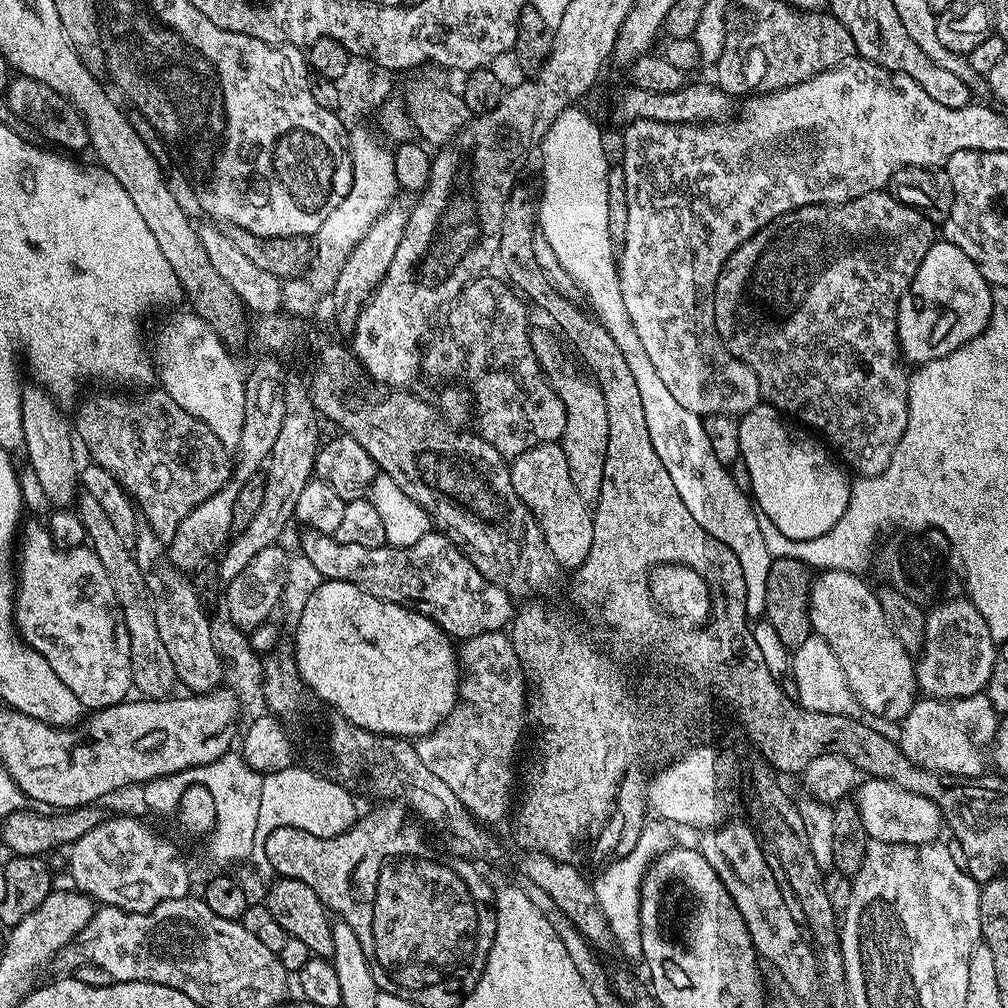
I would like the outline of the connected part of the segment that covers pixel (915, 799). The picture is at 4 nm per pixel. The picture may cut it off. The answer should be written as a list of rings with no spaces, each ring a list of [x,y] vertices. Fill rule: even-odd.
[[[865,779],[855,793],[854,803],[860,810],[862,826],[869,840],[891,844],[931,844],[939,837],[936,835],[940,828],[942,832],[942,817],[938,805],[929,796],[910,794],[910,790],[894,786],[894,782]]]

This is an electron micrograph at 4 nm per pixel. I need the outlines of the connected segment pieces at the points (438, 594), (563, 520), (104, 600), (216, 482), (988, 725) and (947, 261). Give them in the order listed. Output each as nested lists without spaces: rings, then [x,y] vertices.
[[[429,530],[410,546],[368,547],[338,543],[330,534],[307,531],[302,542],[305,556],[323,579],[350,582],[368,594],[394,602],[430,618],[453,638],[507,629],[513,622],[514,600],[506,589],[478,583],[476,568],[455,542],[439,530]]]
[[[559,443],[534,446],[511,461],[510,471],[514,490],[538,522],[546,546],[557,565],[561,569],[568,568],[567,570],[580,568],[582,562],[586,562],[586,554],[590,554],[590,542],[594,542],[594,526],[589,505],[584,504],[582,498],[578,498],[578,490],[574,490],[574,482],[570,482],[570,466],[566,466],[563,447]]]
[[[43,523],[34,525],[25,536],[23,533],[22,544],[23,540],[24,550],[21,554],[19,551],[18,554],[18,593],[14,613],[19,635],[30,647],[38,650],[38,654],[42,654],[42,658],[46,658],[46,662],[50,662],[50,670],[54,670],[54,674],[58,674],[58,678],[62,678],[62,682],[66,682],[66,686],[70,686],[70,690],[74,690],[74,698],[78,698],[78,702],[82,702],[85,710],[99,710],[124,703],[125,700],[129,699],[130,693],[134,688],[132,663],[130,662],[130,634],[126,630],[124,616],[120,613],[120,603],[114,594],[114,586],[110,586],[110,574],[106,574],[106,569],[102,567],[102,562],[98,562],[98,554],[88,546],[69,550],[57,548],[52,541],[52,535],[49,534],[47,527]]]
[[[156,390],[149,396],[144,396],[140,401],[136,400],[115,400],[112,396],[100,396],[97,400],[88,400],[77,414],[76,420],[74,416],[74,432],[82,443],[88,447],[91,463],[102,466],[106,470],[110,470],[110,474],[114,474],[114,478],[129,496],[133,497],[138,505],[139,515],[142,517],[143,523],[150,526],[150,530],[154,530],[154,534],[158,539],[165,542],[174,538],[174,534],[178,530],[178,526],[182,522],[182,518],[186,518],[186,514],[190,514],[190,510],[194,510],[202,502],[206,502],[206,498],[210,498],[218,490],[222,490],[222,486],[230,477],[230,452],[222,446],[222,442],[218,442],[218,438],[214,438],[214,434],[210,430],[210,426],[206,426],[198,418],[191,416],[186,410],[182,410],[182,406],[178,406],[178,402],[174,402],[174,398],[170,398],[163,390]]]
[[[984,692],[957,700],[920,698],[899,725],[898,743],[906,758],[920,768],[938,772],[942,776],[975,778],[985,771],[985,749],[991,745],[997,727],[996,707]]]
[[[943,238],[933,242],[930,250],[926,250],[926,258],[922,258],[922,266],[918,266],[910,286],[896,305],[896,339],[903,359],[905,356],[912,366],[928,364],[958,350],[966,342],[982,334],[992,316],[992,289],[993,285],[981,274],[978,266],[970,258],[966,258],[966,254],[958,250],[958,246]]]

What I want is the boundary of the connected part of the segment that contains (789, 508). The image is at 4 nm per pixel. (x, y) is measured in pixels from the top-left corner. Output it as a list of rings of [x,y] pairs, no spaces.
[[[761,402],[739,417],[738,446],[740,460],[752,483],[750,496],[755,507],[786,537],[813,540],[826,534],[842,518],[852,489],[849,473],[811,431],[797,426],[775,406]]]

